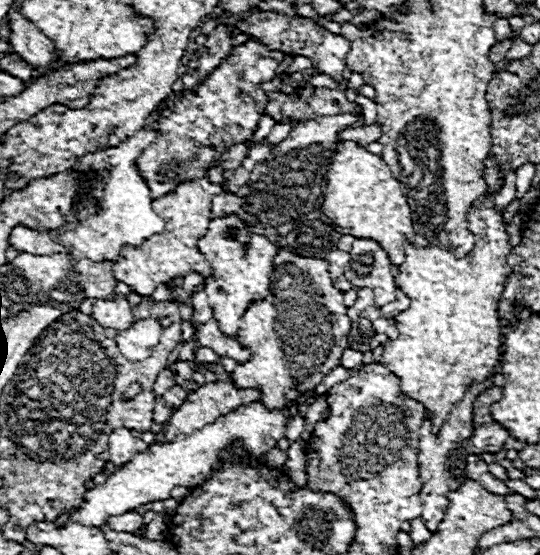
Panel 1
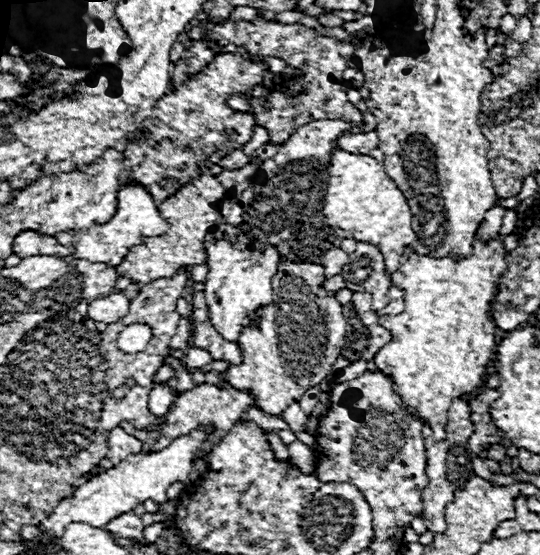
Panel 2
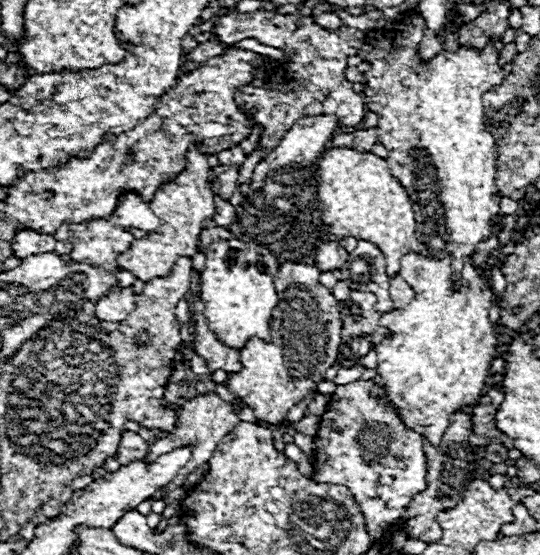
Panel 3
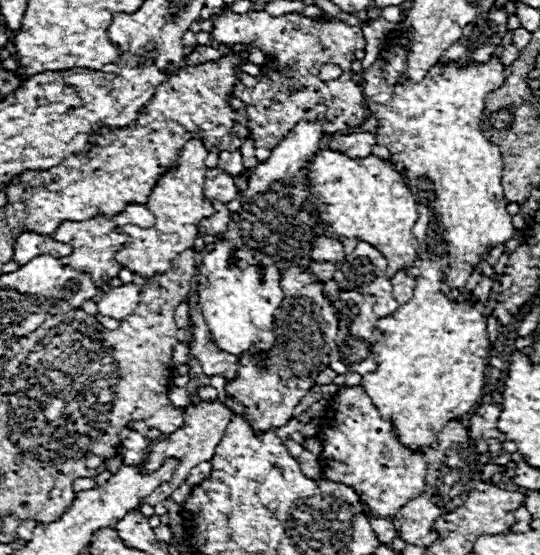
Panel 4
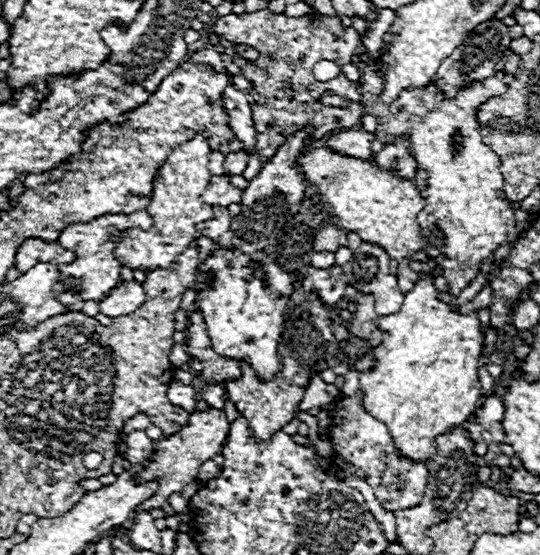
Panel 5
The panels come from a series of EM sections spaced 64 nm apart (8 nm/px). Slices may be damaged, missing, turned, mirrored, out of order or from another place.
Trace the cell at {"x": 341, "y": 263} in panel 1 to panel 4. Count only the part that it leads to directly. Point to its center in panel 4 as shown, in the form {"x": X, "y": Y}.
{"x": 327, "y": 249}

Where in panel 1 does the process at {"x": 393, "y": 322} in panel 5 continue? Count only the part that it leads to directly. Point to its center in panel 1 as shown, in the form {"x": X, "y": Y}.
{"x": 450, "y": 339}

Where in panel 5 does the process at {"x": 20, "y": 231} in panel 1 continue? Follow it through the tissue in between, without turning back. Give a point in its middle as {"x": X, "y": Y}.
{"x": 32, "y": 252}

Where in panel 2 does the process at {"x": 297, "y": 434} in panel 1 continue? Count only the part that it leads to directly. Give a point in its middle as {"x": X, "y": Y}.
{"x": 296, "y": 418}

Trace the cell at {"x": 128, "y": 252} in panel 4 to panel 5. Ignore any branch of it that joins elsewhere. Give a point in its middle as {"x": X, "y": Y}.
{"x": 177, "y": 209}

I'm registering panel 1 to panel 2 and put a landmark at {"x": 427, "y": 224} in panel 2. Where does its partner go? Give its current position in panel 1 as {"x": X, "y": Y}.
{"x": 428, "y": 222}

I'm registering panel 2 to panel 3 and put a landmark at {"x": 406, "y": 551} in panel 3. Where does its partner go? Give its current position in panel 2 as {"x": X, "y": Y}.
{"x": 414, "y": 546}

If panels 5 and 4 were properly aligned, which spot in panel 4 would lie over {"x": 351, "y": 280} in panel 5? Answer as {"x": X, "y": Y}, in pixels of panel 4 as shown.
{"x": 348, "y": 285}

